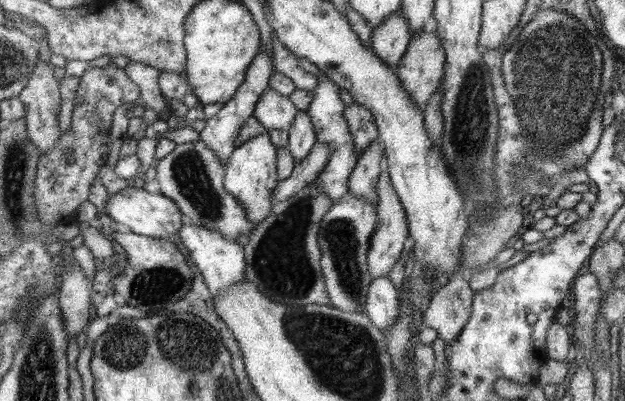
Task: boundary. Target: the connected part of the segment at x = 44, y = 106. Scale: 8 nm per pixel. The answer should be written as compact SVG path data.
M38 54L38 61L35 72L32 73L28 80L27 88L20 93L20 100L23 102L25 109L24 120L27 124L27 135L36 145L36 149L44 155L50 151L61 139L60 126L58 125L58 113L60 108L60 88L59 81L54 75L54 69L50 63L44 63Z

